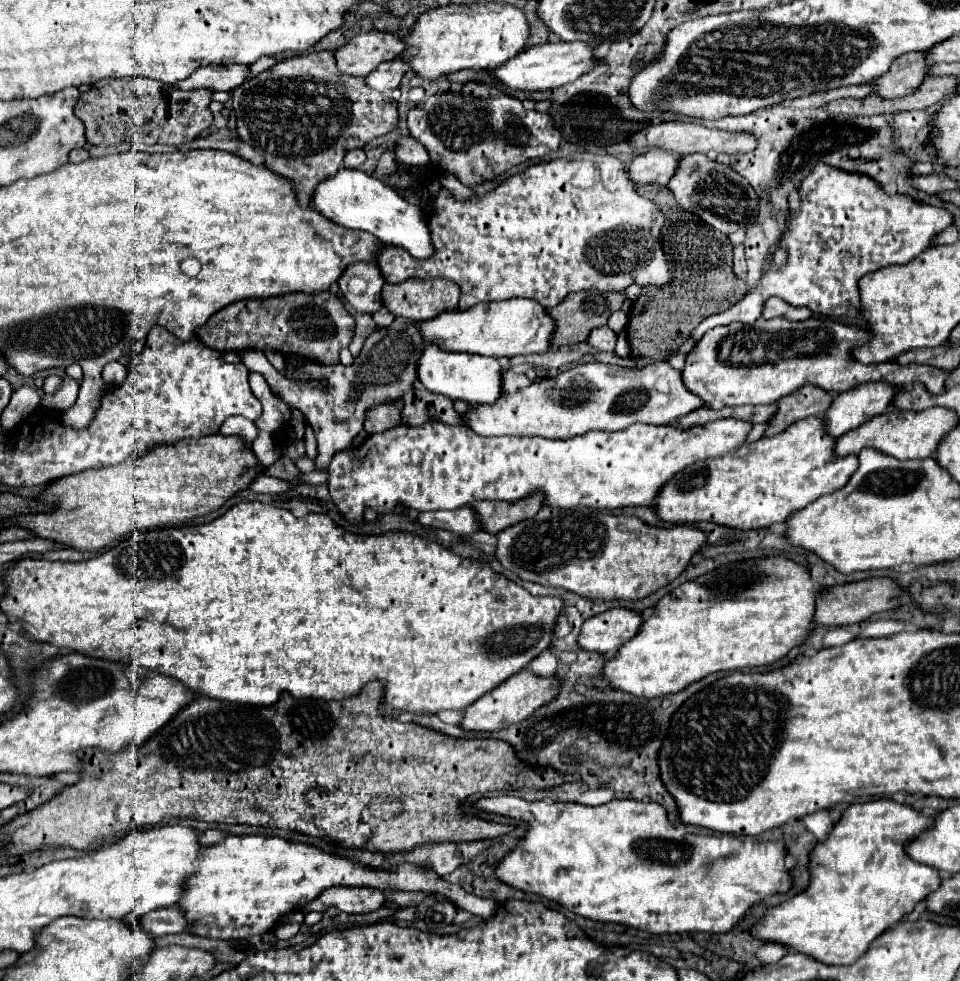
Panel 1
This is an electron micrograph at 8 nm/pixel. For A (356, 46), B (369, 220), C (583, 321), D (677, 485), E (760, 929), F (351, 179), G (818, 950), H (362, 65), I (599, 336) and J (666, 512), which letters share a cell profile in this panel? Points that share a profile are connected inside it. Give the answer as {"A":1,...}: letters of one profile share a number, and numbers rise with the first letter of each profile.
{"A":1,"B":2,"C":3,"D":4,"E":5,"F":2,"G":5,"H":1,"I":6,"J":4}

